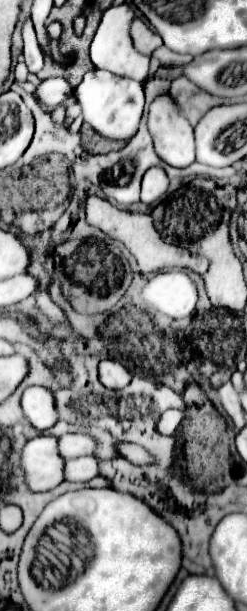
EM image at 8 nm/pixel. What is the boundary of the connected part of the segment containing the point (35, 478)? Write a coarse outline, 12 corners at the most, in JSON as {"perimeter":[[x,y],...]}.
{"perimeter":[[58,437],[24,445],[22,469],[32,491],[64,481]]}

